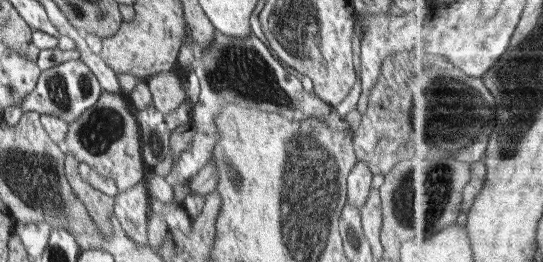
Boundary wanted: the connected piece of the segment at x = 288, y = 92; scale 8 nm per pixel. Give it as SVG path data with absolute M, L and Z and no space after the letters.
M216 31L211 45L195 59L193 70L199 78L200 94L196 106L192 108L192 124L197 131L191 145L177 158L171 172L165 176L168 184L177 182L190 184L191 178L212 160L213 148L221 139L215 118L221 113L223 104L238 104L252 110L278 113L292 120L316 118L325 123L328 130L353 134L349 130L344 115L325 103L314 92L307 92L291 69L284 69L278 60L253 32L244 38L231 37Z

